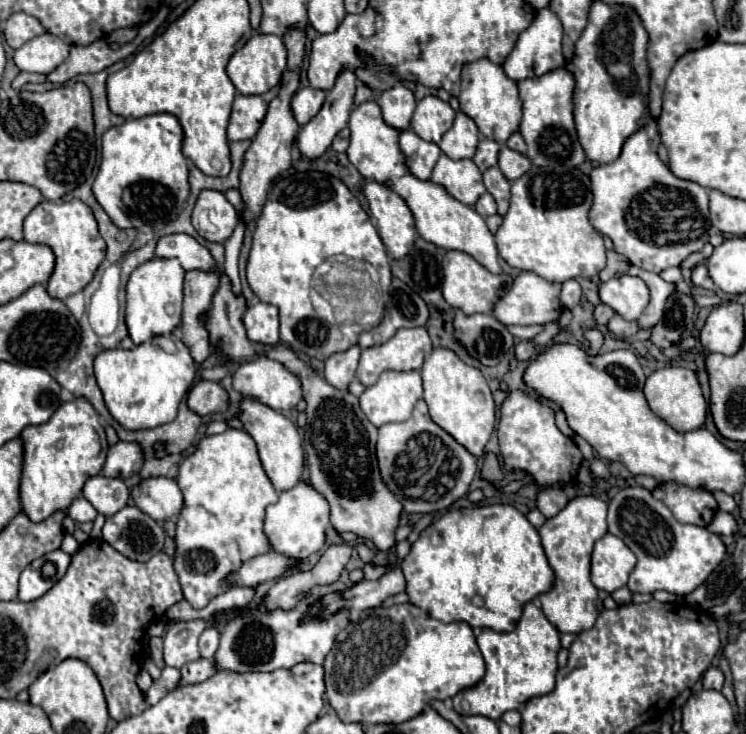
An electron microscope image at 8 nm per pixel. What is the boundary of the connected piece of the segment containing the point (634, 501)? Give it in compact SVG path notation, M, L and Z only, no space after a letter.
M642 486L624 488L610 500L608 532L622 538L638 558L628 578L628 588L632 592L666 590L686 596L698 588L726 556L726 546L718 534L702 526L678 522L672 512Z

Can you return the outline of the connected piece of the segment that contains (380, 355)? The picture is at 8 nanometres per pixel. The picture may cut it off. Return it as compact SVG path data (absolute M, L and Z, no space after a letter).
M402 328L382 346L362 350L356 378L372 386L384 370L420 370L432 342L424 328Z

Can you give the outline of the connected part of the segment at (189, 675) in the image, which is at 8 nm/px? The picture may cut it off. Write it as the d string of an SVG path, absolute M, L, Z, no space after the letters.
M196 660L196 662L188 662L184 668L180 668L180 682L178 686L192 686L198 682L206 682L206 678L212 678L216 674L216 666L214 660Z

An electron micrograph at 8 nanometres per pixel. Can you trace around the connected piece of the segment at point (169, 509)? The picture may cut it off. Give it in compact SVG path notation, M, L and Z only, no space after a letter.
M166 476L140 480L132 488L132 500L142 512L146 512L158 522L164 522L176 516L184 504L182 492L176 480L166 478Z

